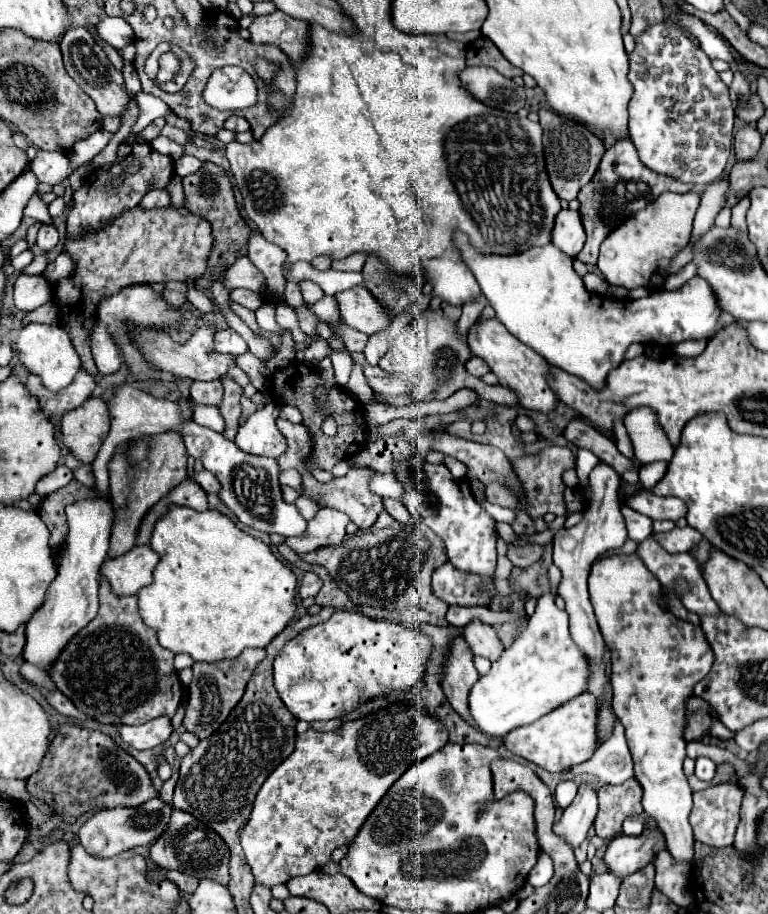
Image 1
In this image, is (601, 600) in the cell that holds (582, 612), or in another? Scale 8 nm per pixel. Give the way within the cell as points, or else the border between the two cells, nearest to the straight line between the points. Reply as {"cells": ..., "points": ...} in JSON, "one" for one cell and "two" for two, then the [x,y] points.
{"cells":"two","points":[[595,561],[591,564],[587,586],[589,598],[595,611],[596,621],[598,622],[598,627],[606,647]]}

